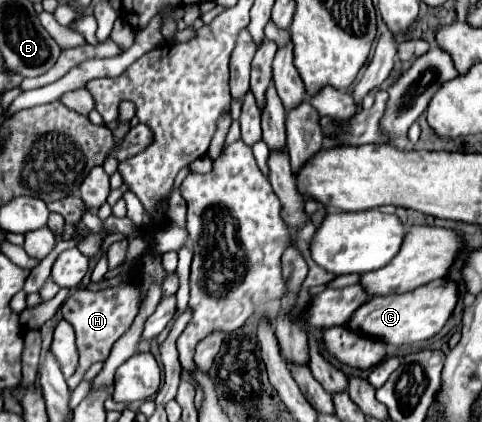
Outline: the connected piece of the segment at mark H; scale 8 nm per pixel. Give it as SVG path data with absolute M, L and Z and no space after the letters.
M134 282L118 286L118 288L108 288L102 292L76 290L68 296L68 300L62 306L62 316L66 320L70 320L72 328L76 330L76 344L78 344L78 352L80 352L80 368L72 378L68 378L70 390L74 390L80 384L82 374L94 362L106 360L114 340L118 340L118 336L122 336L122 332L126 332L126 328L130 328L130 324L134 322L140 300L142 300L142 290Z

